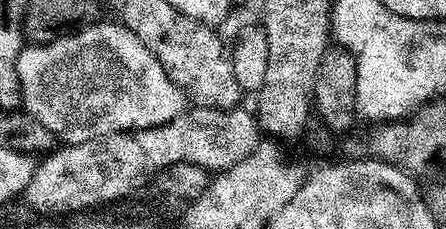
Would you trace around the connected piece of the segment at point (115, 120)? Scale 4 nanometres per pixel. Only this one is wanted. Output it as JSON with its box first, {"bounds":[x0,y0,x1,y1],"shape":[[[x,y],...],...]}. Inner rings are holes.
{"bounds":[16,20,186,143],"shape":[[[101,20],[90,28],[77,30],[64,38],[41,46],[25,45],[16,61],[18,80],[22,82],[23,109],[40,121],[61,143],[94,141],[110,134],[149,129],[174,120],[186,110],[181,90],[166,76],[162,64],[119,21]]]}

